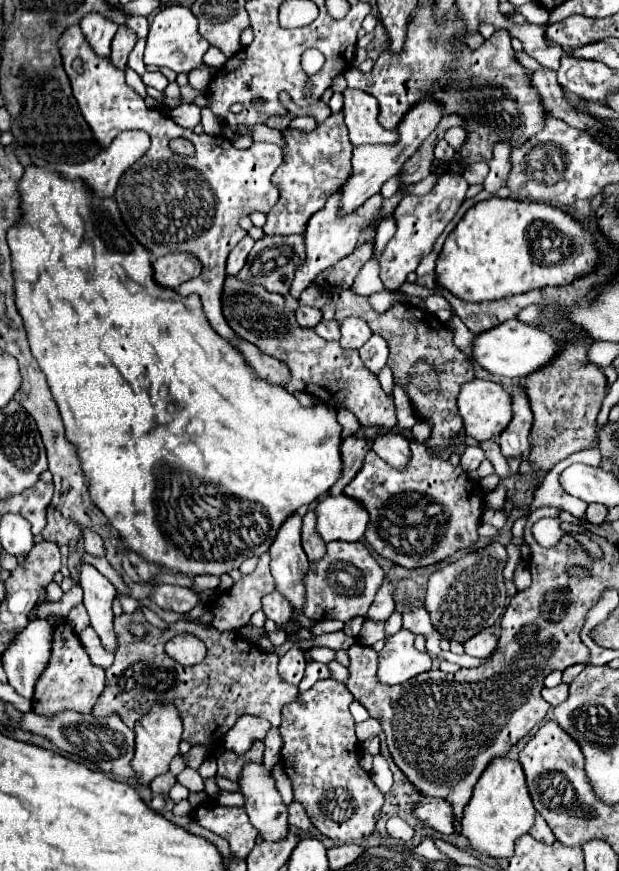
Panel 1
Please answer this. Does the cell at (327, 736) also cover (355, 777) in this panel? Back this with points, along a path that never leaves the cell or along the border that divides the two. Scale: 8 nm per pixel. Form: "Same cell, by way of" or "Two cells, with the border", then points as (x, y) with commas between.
Same cell, by way of (335, 745)

